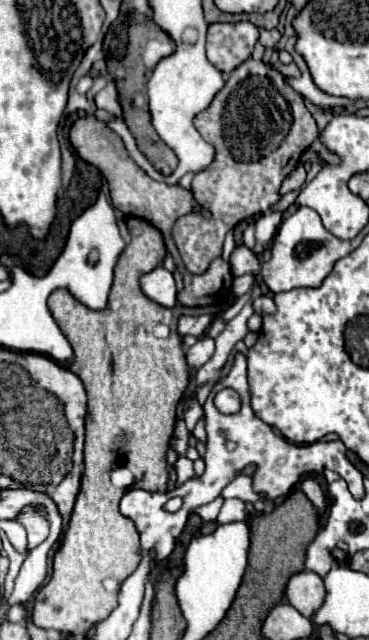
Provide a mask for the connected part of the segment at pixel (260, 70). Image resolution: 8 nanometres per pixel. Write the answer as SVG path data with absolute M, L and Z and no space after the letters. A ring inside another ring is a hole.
M246 59L240 67L232 71L224 89L218 91L214 101L194 117L194 127L216 149L216 157L210 169L196 173L192 181L192 193L196 201L202 207L206 207L212 213L212 217L206 219L198 213L188 213L174 223L172 235L186 269L194 275L202 275L206 273L210 263L222 255L224 237L230 229L234 229L244 219L268 211L282 199L280 185L294 171L300 155L318 137L318 127L314 117L308 113L302 97L286 83L284 75L254 59Z

